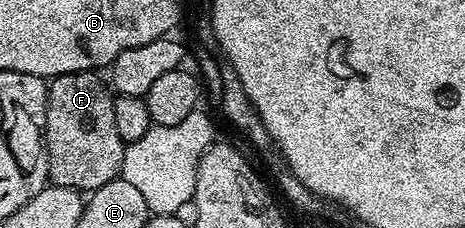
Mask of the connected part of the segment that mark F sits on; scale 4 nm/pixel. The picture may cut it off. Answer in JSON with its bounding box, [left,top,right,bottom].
[44,71,126,193]

